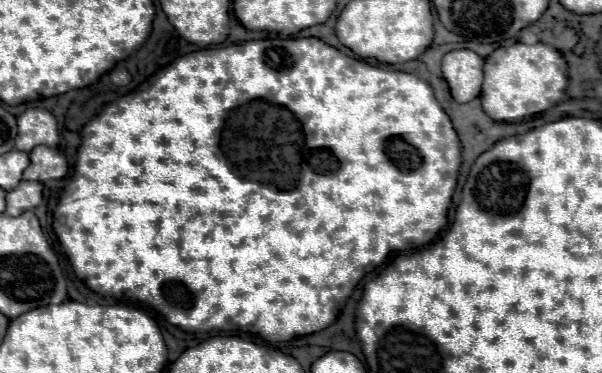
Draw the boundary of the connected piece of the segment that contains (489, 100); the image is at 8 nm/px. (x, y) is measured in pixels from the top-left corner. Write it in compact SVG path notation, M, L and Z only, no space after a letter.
M512 44L508 48L496 48L484 64L484 84L482 84L482 108L484 112L496 120L496 122L522 122L528 120L536 114L542 114L546 110L550 110L554 104L558 104L564 98L564 90L566 90L566 82L568 82L568 66L566 60L562 58L562 54L548 46L548 44Z

